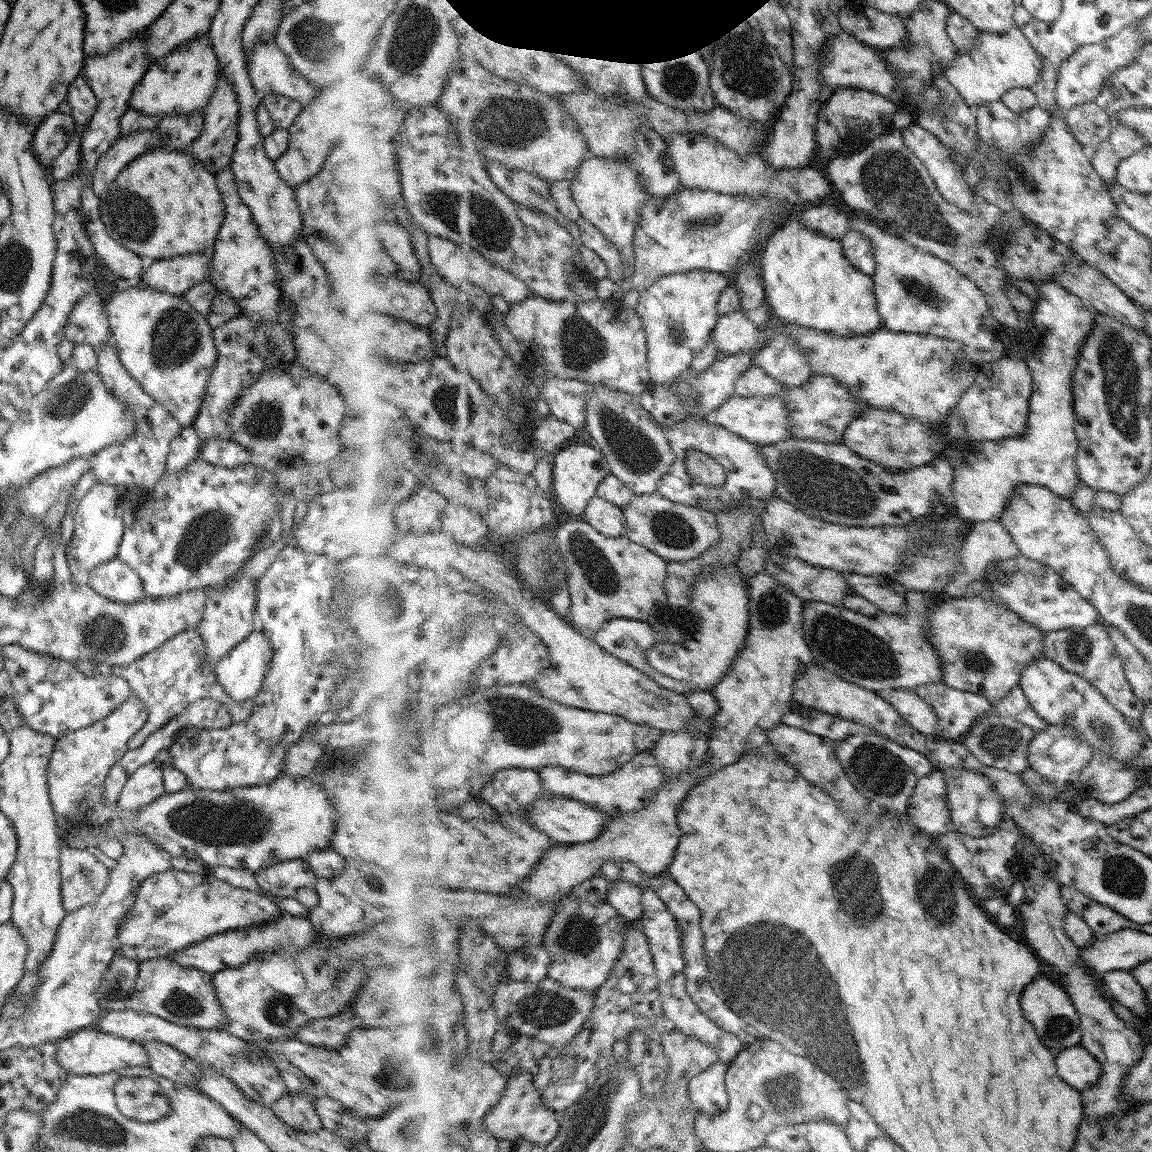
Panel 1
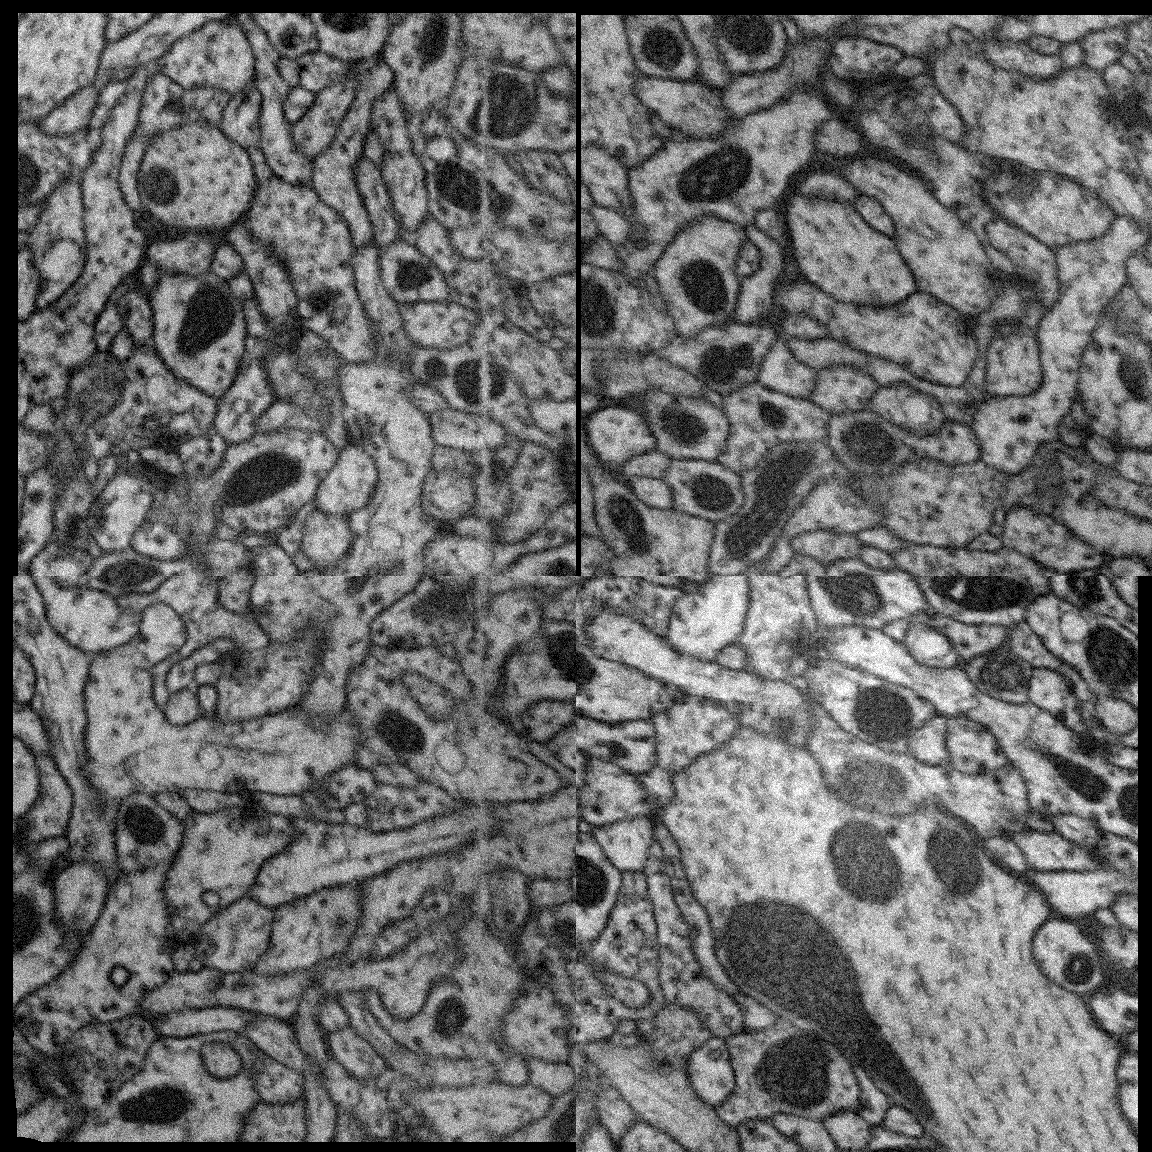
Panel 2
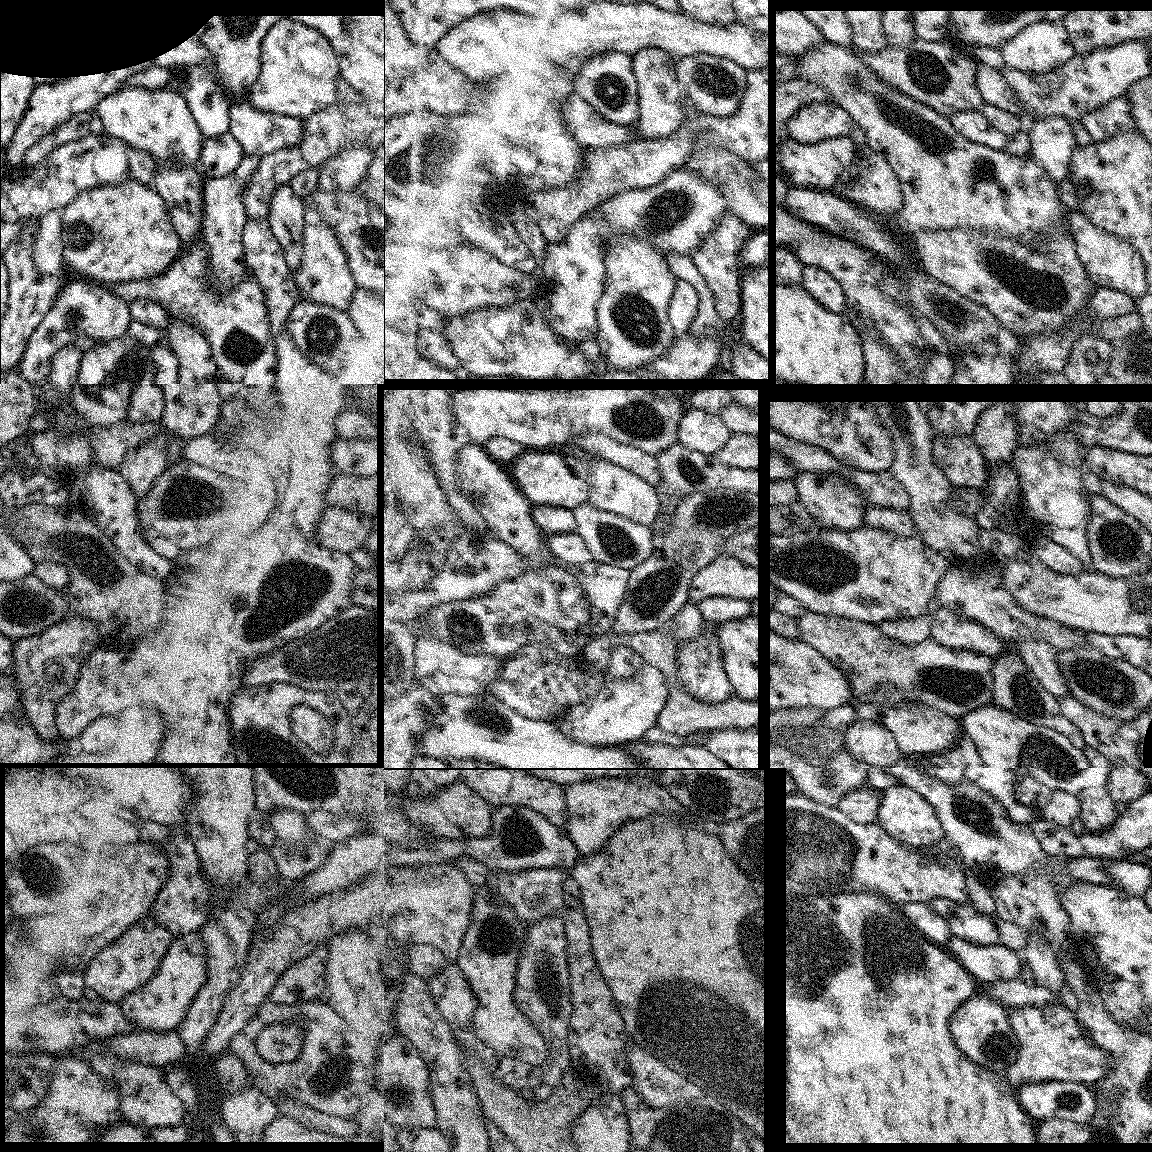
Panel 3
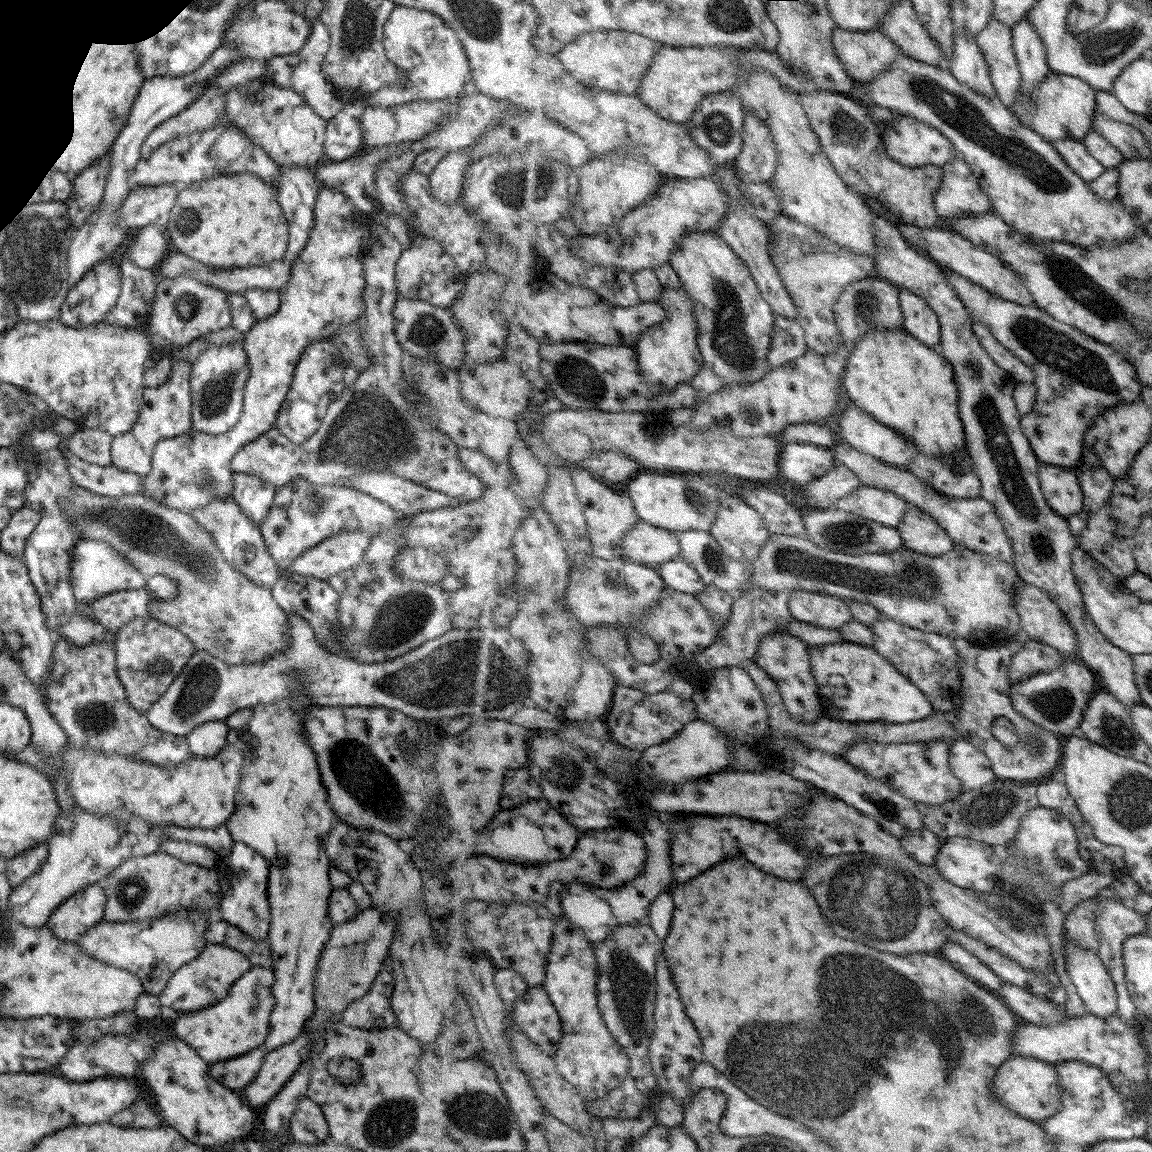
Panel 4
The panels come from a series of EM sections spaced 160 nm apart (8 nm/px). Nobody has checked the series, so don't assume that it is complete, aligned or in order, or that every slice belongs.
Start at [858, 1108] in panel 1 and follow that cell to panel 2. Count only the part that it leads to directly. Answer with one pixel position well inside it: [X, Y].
[875, 1104]

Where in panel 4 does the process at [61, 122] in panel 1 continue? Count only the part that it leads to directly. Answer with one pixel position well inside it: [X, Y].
[87, 190]

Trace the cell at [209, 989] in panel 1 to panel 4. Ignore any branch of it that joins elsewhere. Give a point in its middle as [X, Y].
[207, 979]

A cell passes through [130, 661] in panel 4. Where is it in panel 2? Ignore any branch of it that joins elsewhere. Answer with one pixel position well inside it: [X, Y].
[192, 592]

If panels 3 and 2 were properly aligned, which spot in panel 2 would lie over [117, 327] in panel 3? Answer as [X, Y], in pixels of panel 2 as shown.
[197, 281]

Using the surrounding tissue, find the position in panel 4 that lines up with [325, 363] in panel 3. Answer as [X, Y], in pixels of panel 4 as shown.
[434, 353]

